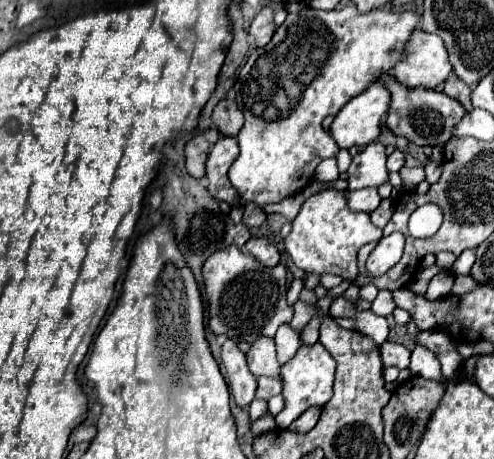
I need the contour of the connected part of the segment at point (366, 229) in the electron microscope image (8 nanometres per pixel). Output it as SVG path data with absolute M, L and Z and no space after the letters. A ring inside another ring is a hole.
M327 189L311 195L303 203L291 227L293 229L283 239L283 243L293 263L301 271L315 273L315 275L331 273L331 275L339 275L349 283L355 283L359 275L359 267L357 267L359 249L375 239L381 239L381 229L377 229L371 223L369 213L351 211L347 207L347 191L337 191L337 189Z

